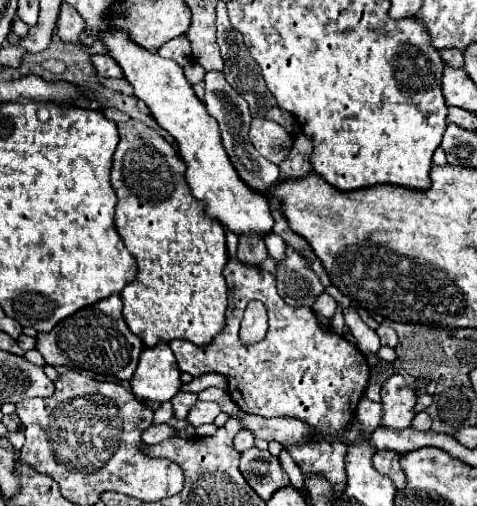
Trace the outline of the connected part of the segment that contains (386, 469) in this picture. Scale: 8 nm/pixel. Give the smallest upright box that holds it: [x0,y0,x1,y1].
[373,450,405,490]

